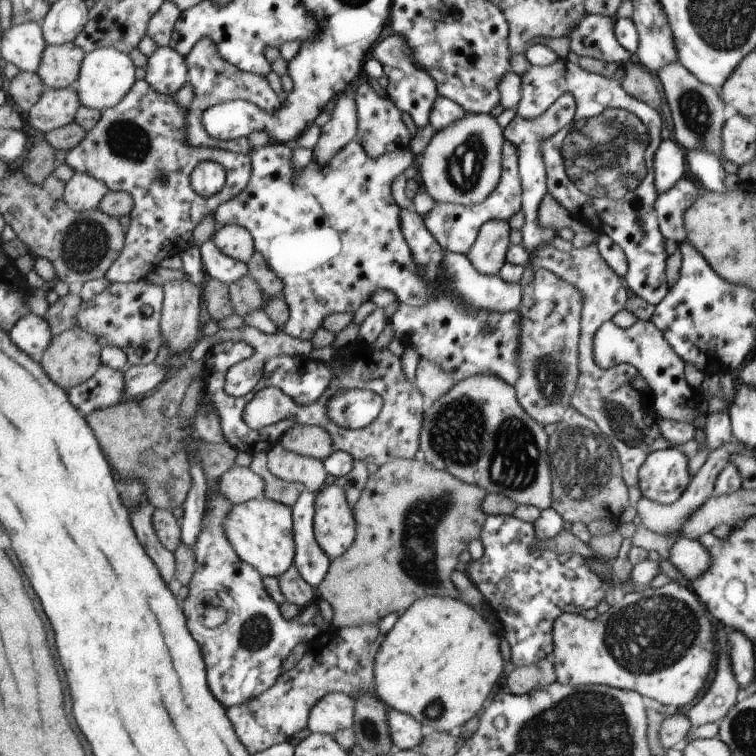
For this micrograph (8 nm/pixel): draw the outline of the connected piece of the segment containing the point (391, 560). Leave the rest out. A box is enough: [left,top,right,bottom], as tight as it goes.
[316,457,486,628]

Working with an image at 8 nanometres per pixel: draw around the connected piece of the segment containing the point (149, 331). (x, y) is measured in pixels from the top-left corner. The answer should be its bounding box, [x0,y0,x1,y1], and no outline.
[78,279,163,366]

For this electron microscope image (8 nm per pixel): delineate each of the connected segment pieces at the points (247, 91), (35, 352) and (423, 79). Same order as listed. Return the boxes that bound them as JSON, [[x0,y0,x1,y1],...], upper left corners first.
[[185,38,281,154],[11,313,53,362],[370,33,438,128]]

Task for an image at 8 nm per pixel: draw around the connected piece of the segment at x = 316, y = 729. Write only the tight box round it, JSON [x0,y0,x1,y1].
[306,692,355,735]

